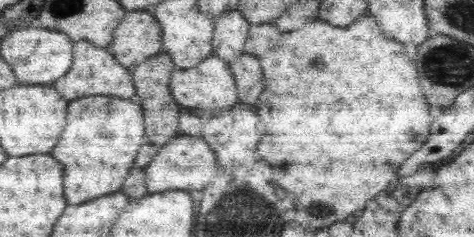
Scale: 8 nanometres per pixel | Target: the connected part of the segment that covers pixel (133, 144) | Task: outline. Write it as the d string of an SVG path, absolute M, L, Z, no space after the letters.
M93 95L83 96L69 102L69 116L67 116L67 124L64 126L65 130L61 133L57 146L51 150L51 156L57 158L65 166L63 184L65 184L67 204L81 204L81 202L87 202L93 198L121 191L129 170L133 168L139 148L146 143L143 142L143 138L146 136L143 124L142 108L138 100Z

